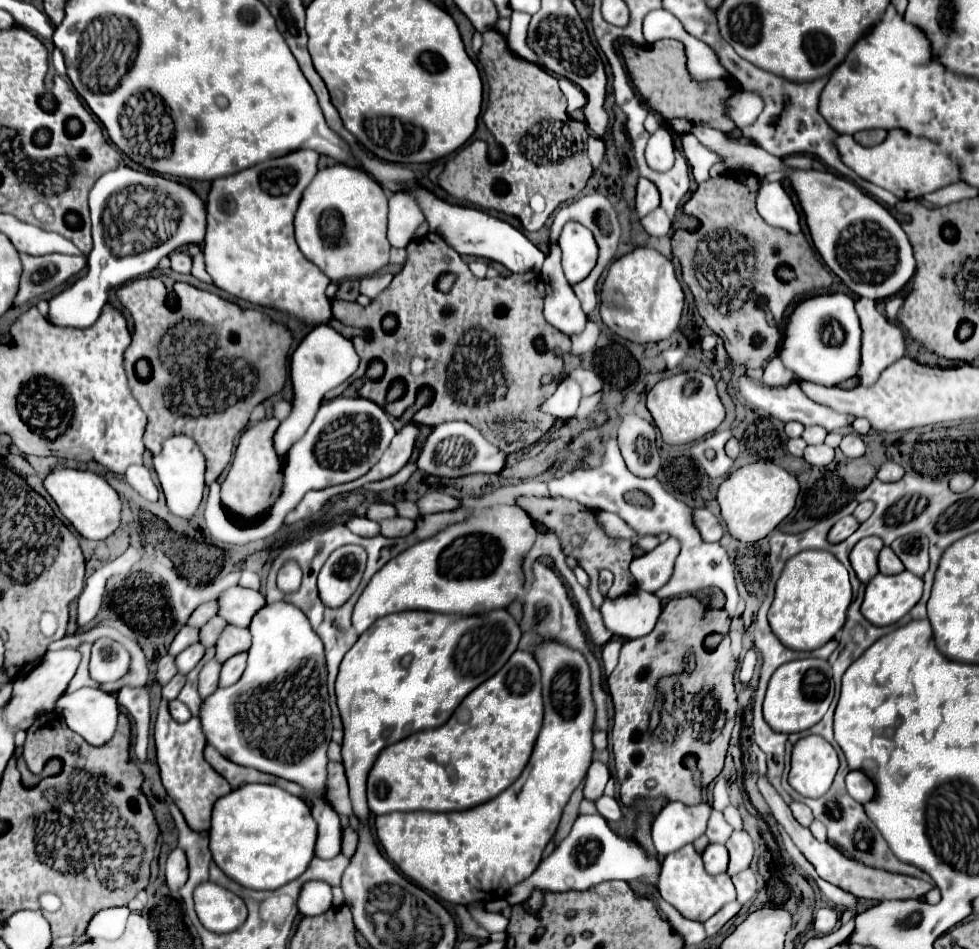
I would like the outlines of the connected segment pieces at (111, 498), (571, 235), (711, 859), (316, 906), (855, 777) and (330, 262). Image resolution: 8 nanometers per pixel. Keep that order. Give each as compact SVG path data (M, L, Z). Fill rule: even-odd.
M59 469L53 471L43 483L49 495L55 499L59 511L85 539L107 539L121 525L121 499L117 491L101 475L79 469Z
M571 219L559 235L559 245L563 251L563 271L567 281L571 285L581 283L597 263L599 247L593 233L579 221Z
M707 845L707 849L703 851L703 863L705 863L705 871L709 875L719 875L727 871L727 863L729 863L729 853L725 845Z
M309 881L299 895L299 913L321 915L331 907L331 887L323 881Z
M851 771L845 783L849 795L859 803L869 803L875 797L875 783L863 771Z
M333 165L321 169L305 189L295 215L295 239L301 253L333 283L375 275L389 263L387 195L363 169ZM345 223L345 239L343 239Z

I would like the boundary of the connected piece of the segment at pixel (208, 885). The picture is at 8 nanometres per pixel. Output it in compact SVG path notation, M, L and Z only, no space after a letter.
M205 881L195 889L195 911L201 923L215 933L235 931L247 919L243 899L211 881Z

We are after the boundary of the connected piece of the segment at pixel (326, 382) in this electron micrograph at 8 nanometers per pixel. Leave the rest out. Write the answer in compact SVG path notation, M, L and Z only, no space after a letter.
M319 325L315 327L295 349L293 357L291 357L291 381L293 381L293 391L295 391L295 399L293 399L293 411L291 415L279 425L277 433L275 433L275 451L283 457L291 445L295 441L299 441L303 437L303 433L307 431L309 423L313 421L325 393L329 389L335 389L337 385L341 385L345 379L351 377L351 373L357 369L359 365L359 355L353 349L351 339L343 337L339 331L335 331L331 325Z

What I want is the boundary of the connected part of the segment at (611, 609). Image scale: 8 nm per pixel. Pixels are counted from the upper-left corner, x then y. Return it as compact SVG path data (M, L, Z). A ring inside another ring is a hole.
M633 591L601 605L605 627L621 639L639 639L653 631L661 615L661 599L647 591Z

